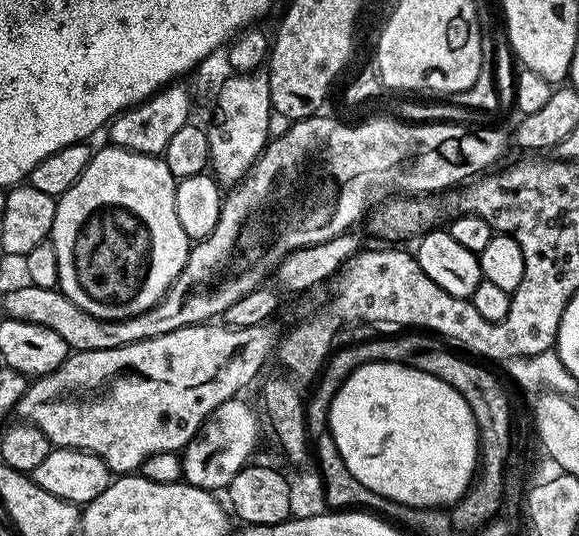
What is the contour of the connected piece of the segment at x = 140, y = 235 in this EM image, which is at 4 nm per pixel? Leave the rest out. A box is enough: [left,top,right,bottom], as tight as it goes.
[48,144,192,320]

